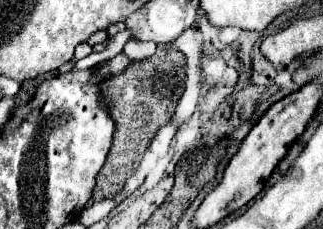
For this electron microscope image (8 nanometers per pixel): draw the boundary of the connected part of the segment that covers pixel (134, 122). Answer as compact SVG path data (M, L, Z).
M159 45L155 55L145 61L133 61L123 73L113 75L101 83L101 91L105 95L107 109L111 119L115 121L115 137L111 151L103 169L97 175L97 185L93 191L93 201L101 201L105 197L113 197L125 185L143 153L151 145L153 135L171 119L171 113L177 107L179 97L185 89L185 55L173 47Z

